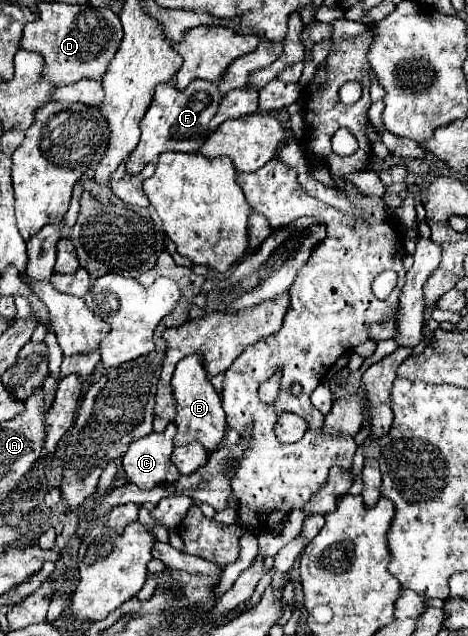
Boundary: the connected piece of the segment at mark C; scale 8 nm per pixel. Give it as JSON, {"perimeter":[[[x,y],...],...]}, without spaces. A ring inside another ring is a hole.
{"perimeter":[[[169,423],[163,433],[149,433],[147,437],[133,441],[121,459],[127,481],[139,489],[153,489],[155,485],[171,483],[179,479],[179,471],[171,463],[175,423]]]}

